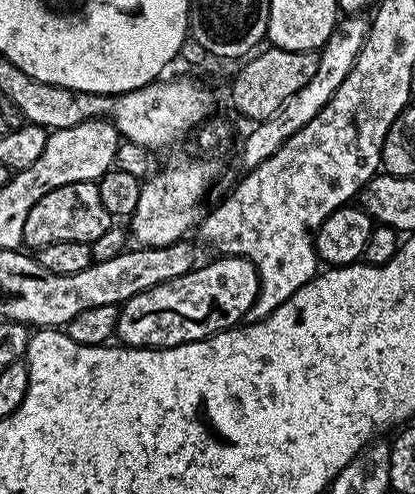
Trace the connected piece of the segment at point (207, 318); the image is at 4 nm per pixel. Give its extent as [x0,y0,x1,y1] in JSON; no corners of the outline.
[115,255,261,349]

